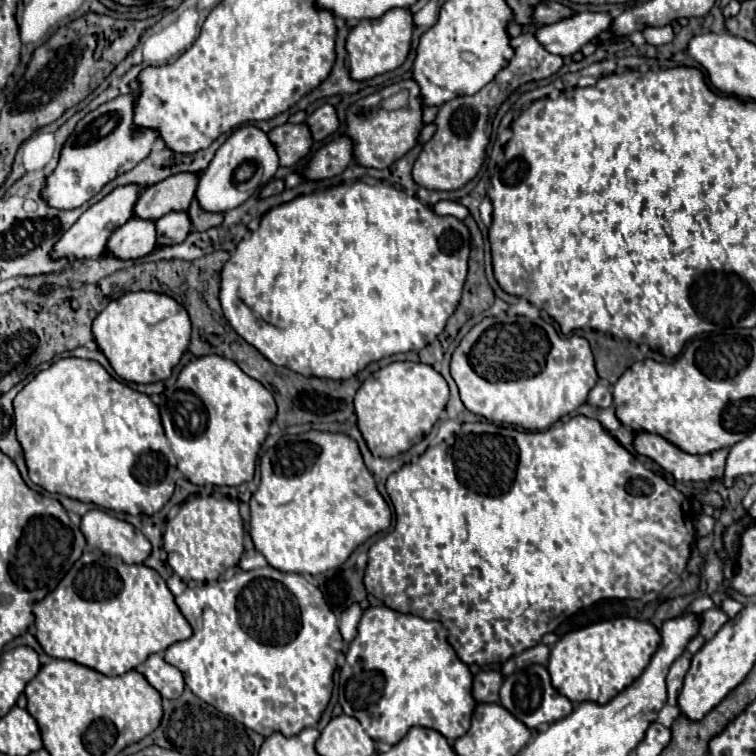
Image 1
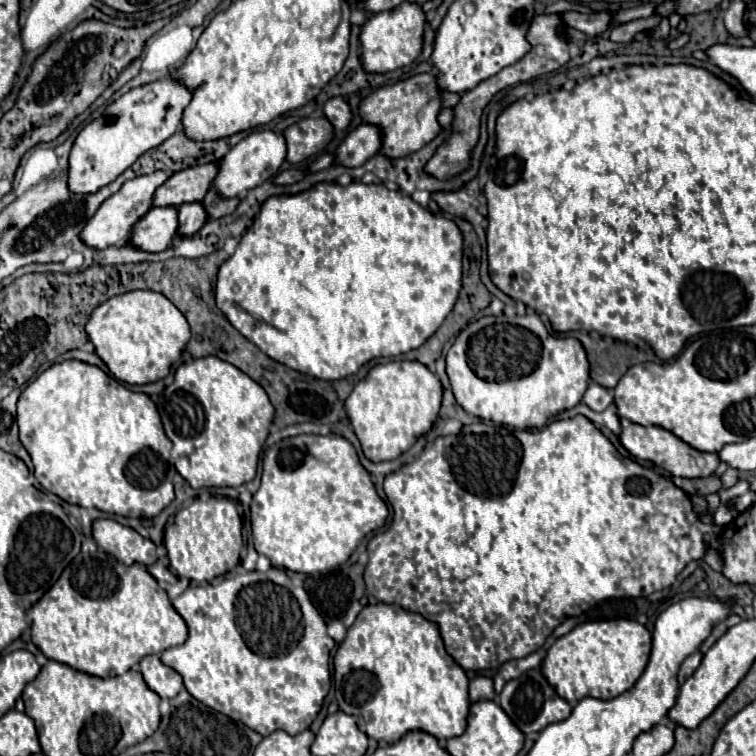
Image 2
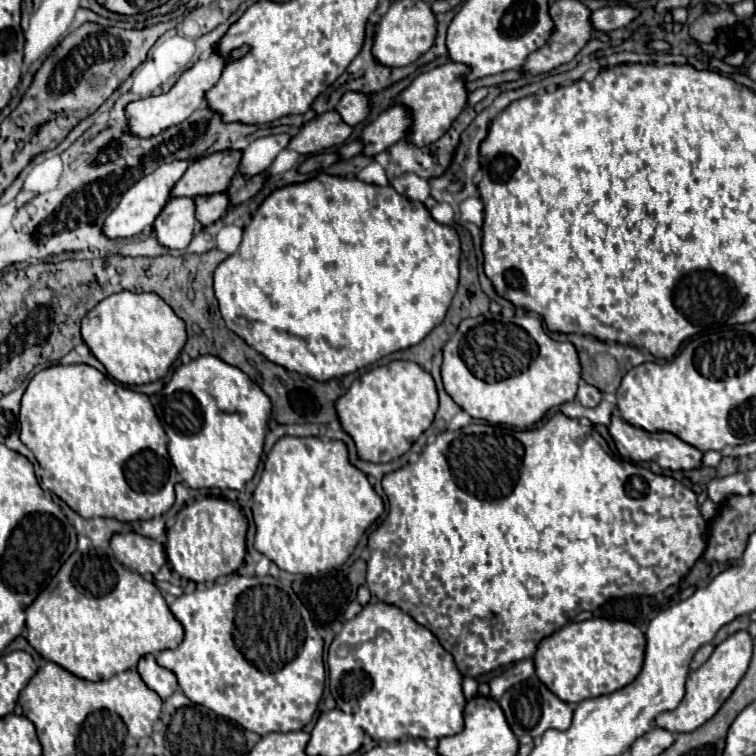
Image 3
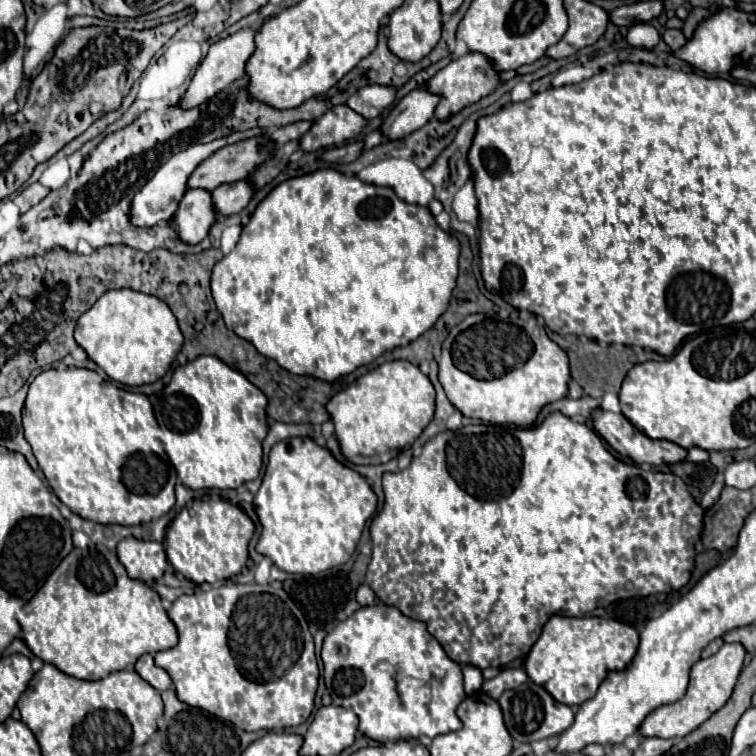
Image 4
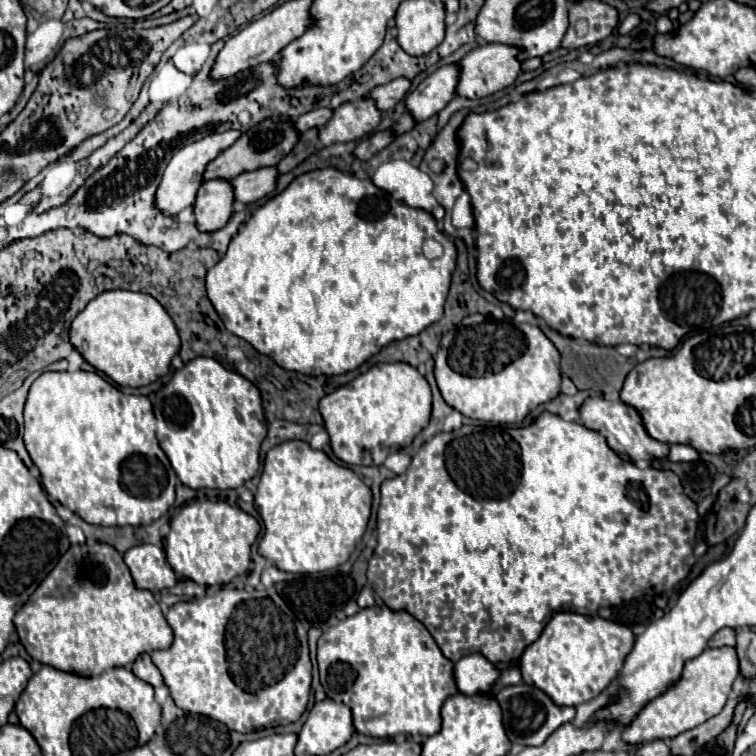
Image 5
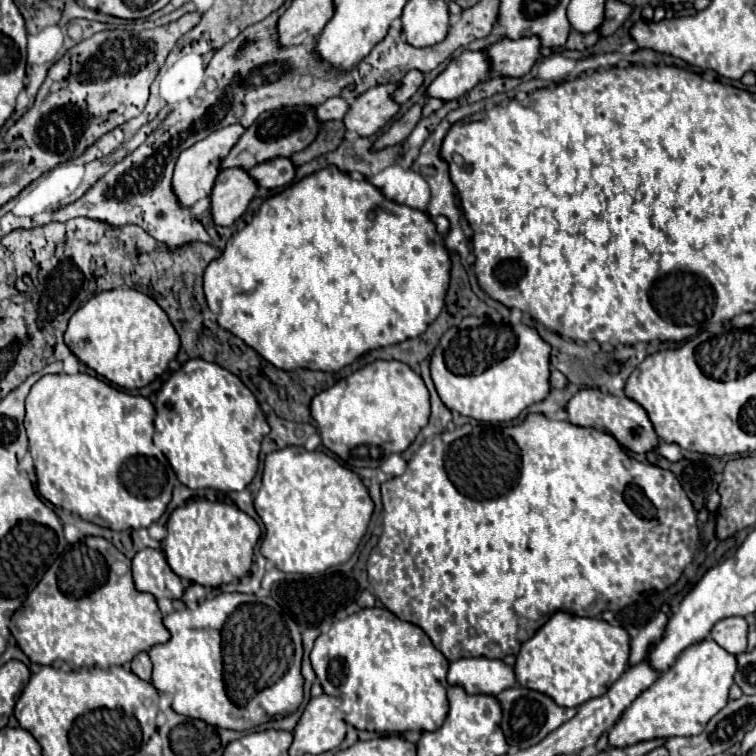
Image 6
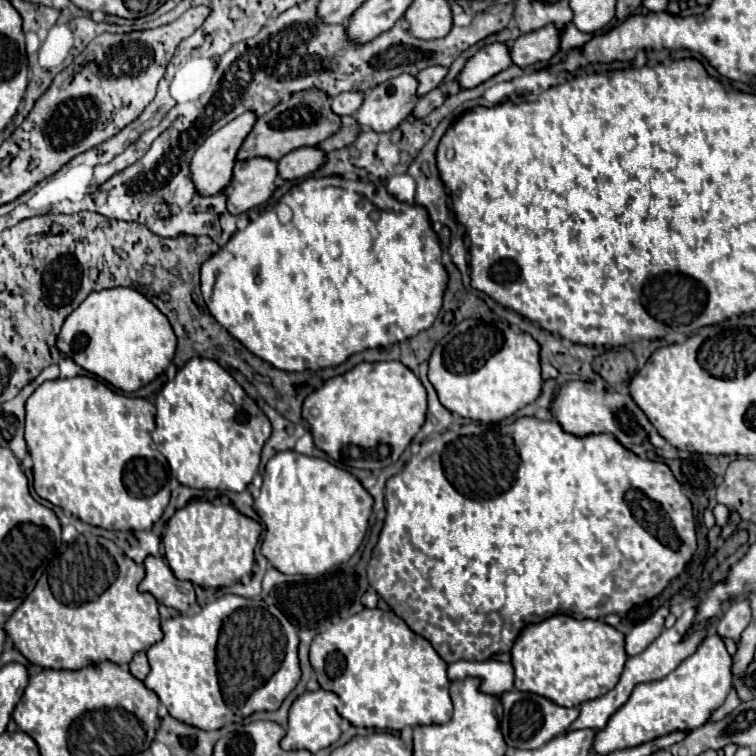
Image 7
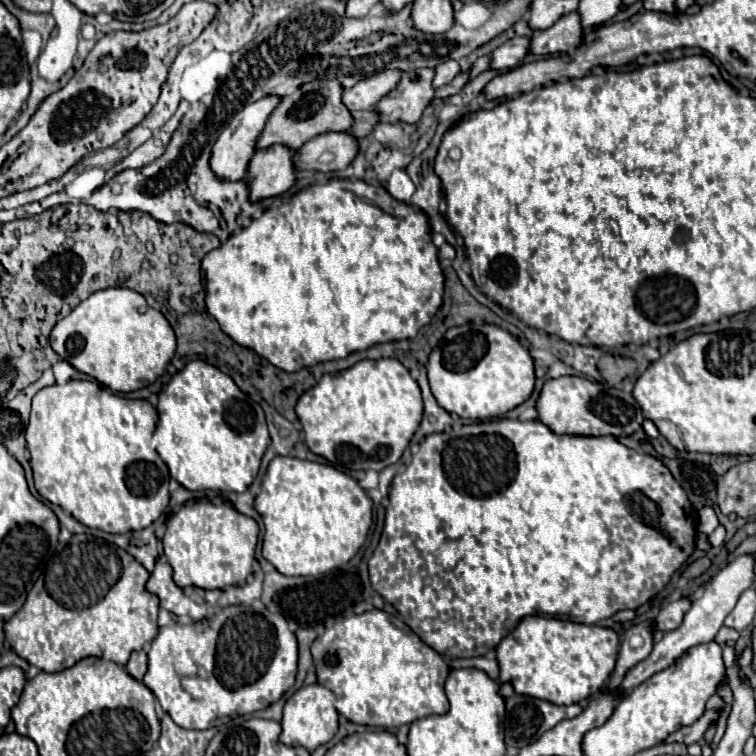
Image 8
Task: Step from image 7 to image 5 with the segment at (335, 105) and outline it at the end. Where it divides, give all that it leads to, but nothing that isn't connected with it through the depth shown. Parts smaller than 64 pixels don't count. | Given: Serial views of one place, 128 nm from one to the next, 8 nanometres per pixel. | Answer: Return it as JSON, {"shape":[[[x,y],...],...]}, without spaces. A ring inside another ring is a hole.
{"shape":[[[318,108],[318,110],[312,110],[312,112],[302,114],[302,116],[294,122],[294,128],[296,128],[298,132],[304,132],[304,130],[308,130],[308,128],[320,128],[322,124],[326,124],[326,122],[330,120],[330,116],[332,116],[332,110],[328,110],[328,108]]]}

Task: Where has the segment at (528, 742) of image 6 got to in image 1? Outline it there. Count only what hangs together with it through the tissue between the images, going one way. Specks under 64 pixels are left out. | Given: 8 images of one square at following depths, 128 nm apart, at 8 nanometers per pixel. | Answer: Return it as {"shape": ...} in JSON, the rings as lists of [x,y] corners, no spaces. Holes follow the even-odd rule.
{"shape":[[[532,664],[532,666],[526,666],[526,668],[516,670],[514,674],[506,676],[504,684],[500,688],[500,704],[510,714],[514,714],[518,720],[522,720],[528,728],[552,724],[552,722],[568,716],[574,708],[574,704],[550,684],[550,674],[548,674],[546,666],[542,666],[542,664]]]}

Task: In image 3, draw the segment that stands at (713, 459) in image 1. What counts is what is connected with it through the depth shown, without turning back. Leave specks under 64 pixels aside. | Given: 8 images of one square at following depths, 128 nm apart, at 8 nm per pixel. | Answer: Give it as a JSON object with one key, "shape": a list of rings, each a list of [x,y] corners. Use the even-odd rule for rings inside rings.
{"shape":[[[612,416],[612,424],[610,424],[610,434],[614,438],[614,442],[619,454],[634,462],[656,462],[660,468],[668,468],[668,470],[694,470],[702,466],[702,456],[704,452],[700,452],[698,448],[682,442],[678,436],[670,434],[670,432],[646,432],[642,428],[636,428],[628,422],[624,422],[620,416]]]}

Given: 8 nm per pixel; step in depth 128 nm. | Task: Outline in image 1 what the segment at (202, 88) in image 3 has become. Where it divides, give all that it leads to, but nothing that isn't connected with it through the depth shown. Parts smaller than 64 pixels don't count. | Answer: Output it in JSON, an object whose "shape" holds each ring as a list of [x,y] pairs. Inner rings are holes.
{"shape":[[[136,94],[118,96],[88,112],[76,124],[74,132],[68,136],[60,150],[58,166],[46,178],[44,188],[40,190],[40,196],[44,196],[44,202],[48,206],[56,210],[72,210],[82,206],[92,196],[96,196],[104,188],[104,184],[132,170],[150,154],[150,148],[158,142],[158,132],[140,130],[132,124],[134,100]]]}

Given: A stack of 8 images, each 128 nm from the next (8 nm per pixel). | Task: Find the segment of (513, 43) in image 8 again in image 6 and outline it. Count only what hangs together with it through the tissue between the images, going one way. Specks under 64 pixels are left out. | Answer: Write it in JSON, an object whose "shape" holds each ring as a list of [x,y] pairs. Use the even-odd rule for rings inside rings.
{"shape":[[[462,52],[458,58],[450,60],[442,74],[438,74],[426,88],[426,96],[438,98],[442,102],[456,100],[478,82],[490,78],[490,60],[484,52]]]}

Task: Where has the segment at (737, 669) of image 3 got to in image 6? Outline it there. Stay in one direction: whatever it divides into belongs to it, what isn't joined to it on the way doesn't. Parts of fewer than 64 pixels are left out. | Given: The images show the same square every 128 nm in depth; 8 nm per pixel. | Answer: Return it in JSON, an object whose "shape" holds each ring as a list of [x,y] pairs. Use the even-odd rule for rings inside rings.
{"shape":[[[712,638],[686,648],[676,664],[660,674],[658,680],[624,710],[622,718],[608,732],[610,746],[624,748],[642,740],[700,734],[710,718],[726,706],[728,690],[734,684],[734,672],[736,656],[720,648]]]}

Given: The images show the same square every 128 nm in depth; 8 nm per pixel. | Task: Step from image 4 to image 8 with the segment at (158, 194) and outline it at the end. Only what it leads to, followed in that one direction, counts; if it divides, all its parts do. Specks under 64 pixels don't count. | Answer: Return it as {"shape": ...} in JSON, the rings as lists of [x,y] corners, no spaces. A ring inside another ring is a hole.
{"shape":[[[266,96],[254,104],[244,106],[232,118],[232,122],[222,130],[222,134],[216,138],[216,144],[212,146],[210,168],[212,168],[212,172],[216,172],[216,176],[220,176],[222,180],[244,180],[246,178],[248,162],[250,162],[252,154],[256,152],[256,140],[264,128],[264,122],[268,120],[272,110],[278,106],[278,102],[280,102],[278,96]]]}

